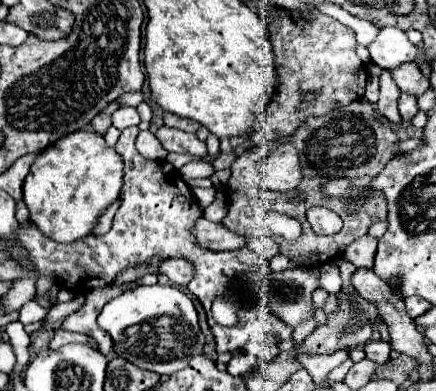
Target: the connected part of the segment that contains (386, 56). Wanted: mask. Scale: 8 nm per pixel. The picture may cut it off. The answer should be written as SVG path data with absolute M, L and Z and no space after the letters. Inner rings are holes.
M381 28L377 38L369 44L371 60L379 68L393 68L401 62L411 62L419 54L419 48L411 44L403 30L397 28Z

